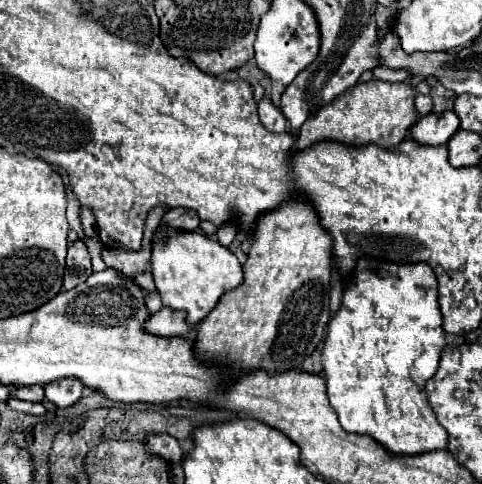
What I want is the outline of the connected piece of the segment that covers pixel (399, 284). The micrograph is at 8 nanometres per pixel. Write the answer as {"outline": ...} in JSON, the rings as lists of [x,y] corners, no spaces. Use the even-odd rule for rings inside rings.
{"outline":[[[362,258],[356,272],[344,288],[342,308],[332,316],[328,336],[322,348],[322,368],[328,382],[328,398],[346,432],[366,434],[384,450],[398,456],[446,450],[448,434],[436,420],[428,404],[426,380],[430,380],[440,362],[446,344],[442,314],[438,308],[438,284],[428,264],[386,264]],[[374,264],[380,268],[372,272]]]}

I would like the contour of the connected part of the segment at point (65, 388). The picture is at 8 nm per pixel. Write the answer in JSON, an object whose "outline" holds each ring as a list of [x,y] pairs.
{"outline":[[[56,380],[56,384],[46,384],[44,392],[50,402],[54,402],[58,408],[72,406],[80,400],[84,390],[84,384],[80,380]]]}

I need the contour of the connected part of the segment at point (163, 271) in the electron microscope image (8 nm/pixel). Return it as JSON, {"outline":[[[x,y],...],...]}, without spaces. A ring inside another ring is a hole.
{"outline":[[[168,232],[168,236],[162,240],[156,240],[152,244],[152,276],[154,276],[154,284],[156,290],[162,298],[162,304],[174,310],[184,310],[186,312],[186,322],[188,324],[198,324],[202,322],[212,308],[218,304],[218,300],[222,298],[222,294],[238,288],[244,280],[244,270],[242,264],[238,262],[238,258],[224,246],[220,246],[216,240],[204,236],[204,234],[196,234],[196,232]]]}

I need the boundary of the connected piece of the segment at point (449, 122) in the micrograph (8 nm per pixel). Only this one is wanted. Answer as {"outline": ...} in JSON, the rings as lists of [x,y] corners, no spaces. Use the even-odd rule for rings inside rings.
{"outline":[[[446,110],[440,114],[428,114],[422,116],[414,128],[410,130],[410,136],[418,144],[428,144],[428,146],[440,146],[448,144],[452,134],[460,128],[460,118],[456,116],[454,110]]]}

